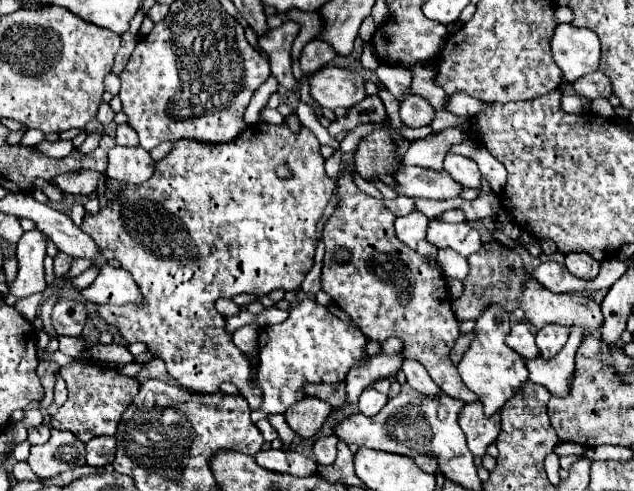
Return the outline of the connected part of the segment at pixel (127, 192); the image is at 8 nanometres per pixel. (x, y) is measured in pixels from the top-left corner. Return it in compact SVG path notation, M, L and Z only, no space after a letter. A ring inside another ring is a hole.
M285 122L249 124L227 144L209 146L195 140L177 140L171 152L155 162L153 176L147 182L121 186L109 206L83 218L81 230L89 234L99 248L109 248L115 254L121 268L133 276L143 294L143 306L97 304L95 312L109 326L115 326L127 344L143 342L147 352L165 362L167 374L173 376L181 388L211 394L217 392L223 382L233 382L241 388L249 406L253 410L259 408L261 390L251 378L251 362L247 354L233 344L233 336L225 328L225 318L213 308L217 298L233 298L237 294L267 296L277 288L291 292L301 286L313 266L317 222L337 186L323 170L325 158L319 148L321 144L309 128L303 126L299 134L291 134ZM279 164L287 164L293 178L281 180L275 174Z

